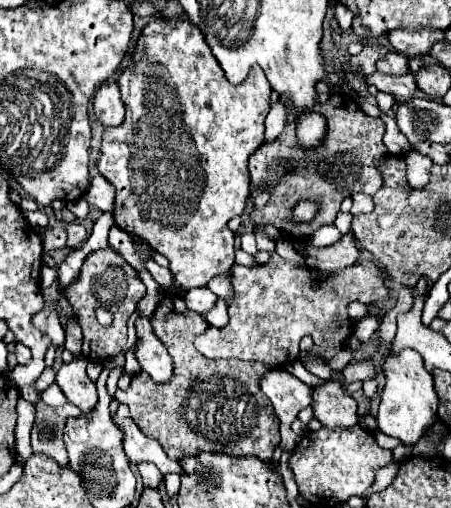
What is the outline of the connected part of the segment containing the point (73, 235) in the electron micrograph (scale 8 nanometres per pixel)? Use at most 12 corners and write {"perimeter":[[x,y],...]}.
{"perimeter":[[80,223],[66,225],[66,245],[80,247],[86,239],[86,229]]}

